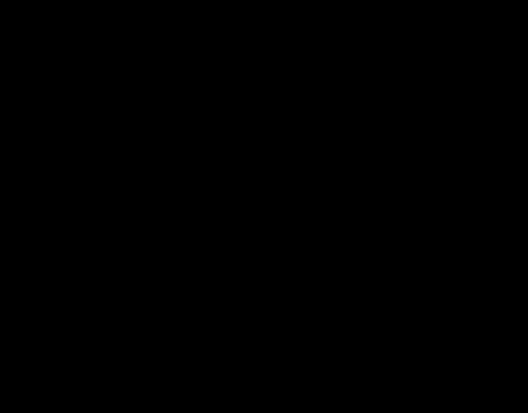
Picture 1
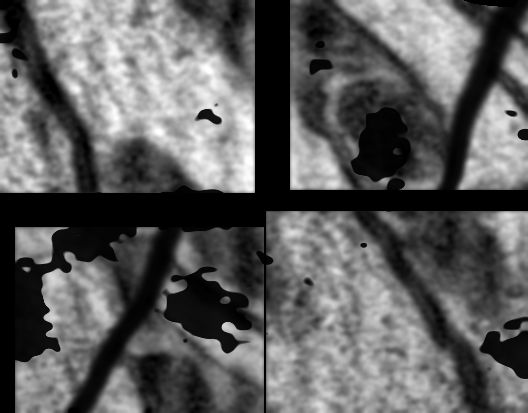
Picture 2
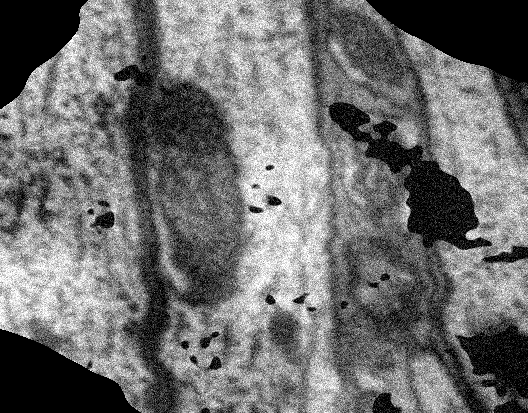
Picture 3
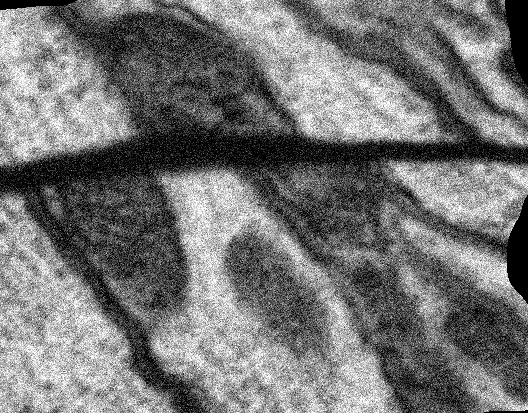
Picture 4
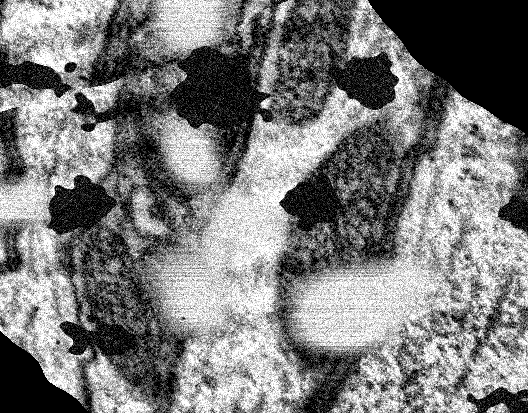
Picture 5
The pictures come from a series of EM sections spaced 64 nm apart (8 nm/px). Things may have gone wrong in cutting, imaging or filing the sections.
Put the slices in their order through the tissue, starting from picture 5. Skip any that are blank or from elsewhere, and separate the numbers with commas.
5, 4, 3, 2

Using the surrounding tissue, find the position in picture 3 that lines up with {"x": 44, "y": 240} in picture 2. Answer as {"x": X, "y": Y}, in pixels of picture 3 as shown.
{"x": 295, "y": 207}

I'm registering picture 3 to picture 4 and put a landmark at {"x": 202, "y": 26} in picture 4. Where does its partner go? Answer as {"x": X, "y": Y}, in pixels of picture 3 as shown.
{"x": 404, "y": 58}

